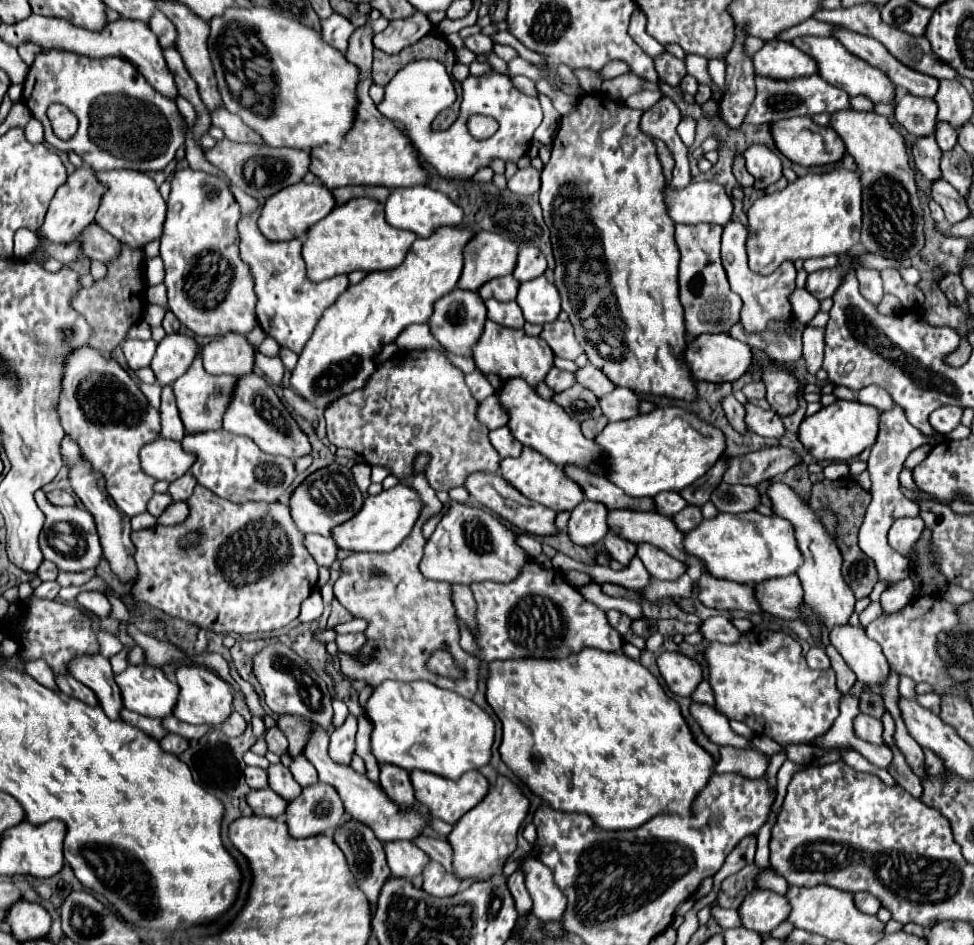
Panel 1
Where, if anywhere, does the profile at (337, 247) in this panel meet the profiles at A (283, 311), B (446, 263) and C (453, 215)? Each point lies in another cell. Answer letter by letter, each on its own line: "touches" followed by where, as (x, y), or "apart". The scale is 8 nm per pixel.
A: touches (306, 268)
B: touches (396, 266)
C: touches (396, 226)

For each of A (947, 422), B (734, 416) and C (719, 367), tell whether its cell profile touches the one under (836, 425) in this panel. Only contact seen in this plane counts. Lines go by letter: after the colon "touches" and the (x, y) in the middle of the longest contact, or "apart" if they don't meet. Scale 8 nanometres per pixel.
A: apart
B: apart
C: apart

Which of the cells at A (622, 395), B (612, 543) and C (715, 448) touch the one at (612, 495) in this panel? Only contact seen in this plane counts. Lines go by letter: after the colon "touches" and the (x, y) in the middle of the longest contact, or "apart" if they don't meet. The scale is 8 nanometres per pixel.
A: apart
B: apart
C: touches (623, 490)

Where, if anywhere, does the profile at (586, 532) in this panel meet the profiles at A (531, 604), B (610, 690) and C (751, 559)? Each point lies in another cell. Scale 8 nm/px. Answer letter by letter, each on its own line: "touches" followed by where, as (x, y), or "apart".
A: apart
B: apart
C: apart

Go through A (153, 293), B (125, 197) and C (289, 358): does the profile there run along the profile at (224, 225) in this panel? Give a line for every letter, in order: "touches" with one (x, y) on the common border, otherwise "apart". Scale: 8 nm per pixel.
A: touches (166, 293)
B: touches (164, 220)
C: apart

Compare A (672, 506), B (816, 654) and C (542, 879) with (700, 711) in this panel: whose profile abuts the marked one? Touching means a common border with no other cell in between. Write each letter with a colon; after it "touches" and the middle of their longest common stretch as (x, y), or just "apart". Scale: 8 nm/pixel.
A: apart
B: apart
C: apart

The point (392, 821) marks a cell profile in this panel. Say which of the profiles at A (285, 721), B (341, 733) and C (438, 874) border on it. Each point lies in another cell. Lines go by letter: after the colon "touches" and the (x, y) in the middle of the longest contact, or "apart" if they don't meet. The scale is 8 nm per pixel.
A: touches (307, 738)
B: touches (330, 756)
C: apart

